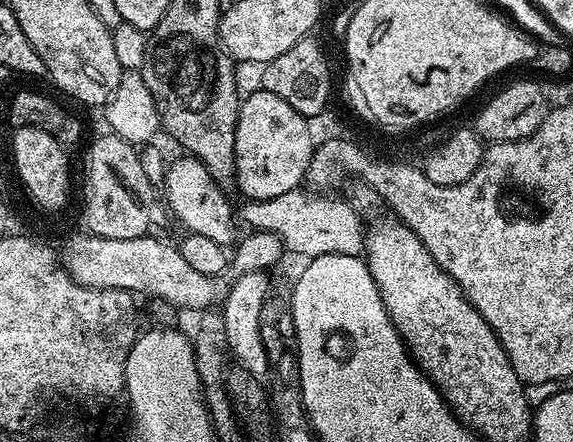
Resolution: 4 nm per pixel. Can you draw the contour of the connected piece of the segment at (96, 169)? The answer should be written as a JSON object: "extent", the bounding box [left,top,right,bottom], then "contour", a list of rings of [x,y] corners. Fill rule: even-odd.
{"extent":[82,133,156,239],"contour":[[[105,133],[86,151],[86,168],[83,169],[82,175],[82,219],[86,222],[85,230],[92,235],[99,235],[105,239],[127,239],[128,237],[140,237],[147,234],[150,228],[150,210],[154,207],[154,195],[156,189],[149,184],[147,174],[144,173],[143,166],[140,163],[139,148],[135,144],[124,141],[119,135],[113,133]]]}

